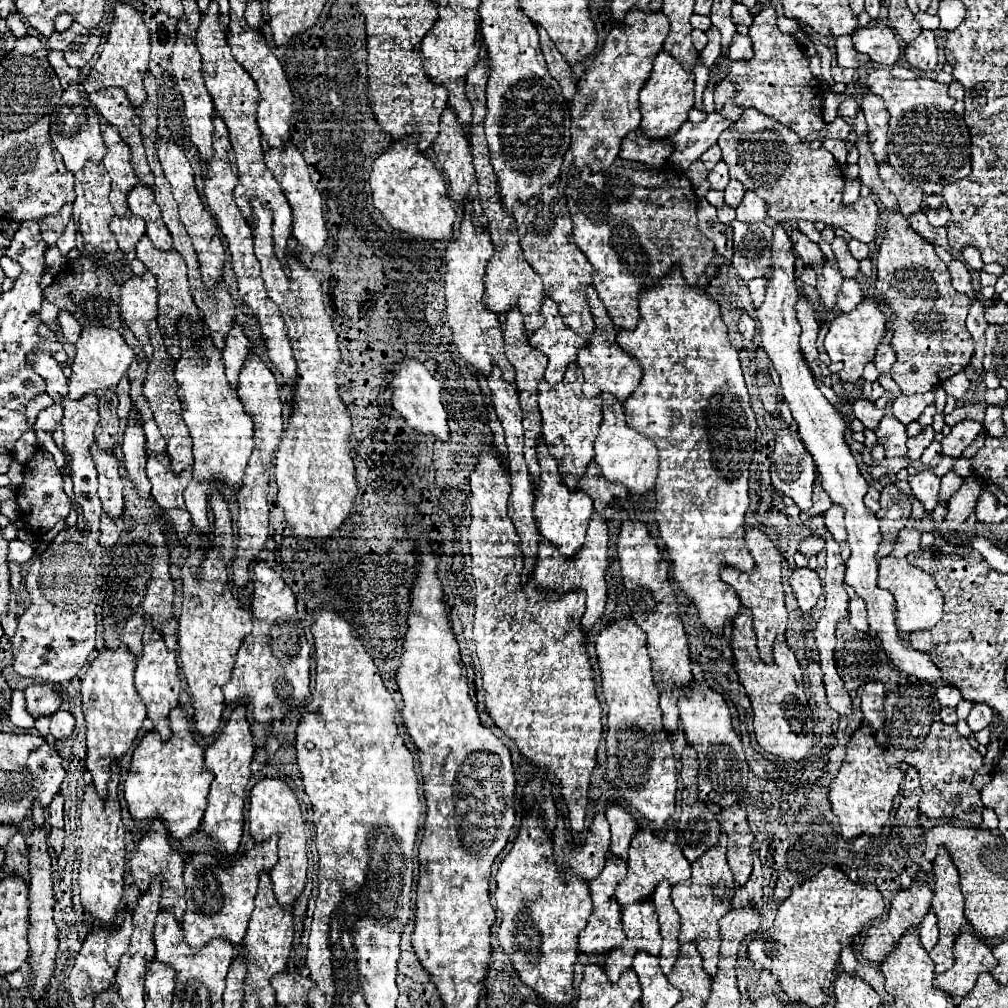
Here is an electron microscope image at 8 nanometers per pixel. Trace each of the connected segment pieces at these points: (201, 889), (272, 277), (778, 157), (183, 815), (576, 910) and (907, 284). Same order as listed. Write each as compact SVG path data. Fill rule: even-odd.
M277 836L251 848L239 860L219 864L213 854L193 854L185 864L187 910L183 916L183 932L191 950L203 950L213 938L225 938L231 944L241 944L247 922L253 912L253 900L261 872L269 872L277 864Z
M257 200L251 202L257 214L253 230L255 256L261 264L261 276L269 298L279 306L285 320L285 330L297 360L297 390L293 396L293 414L289 428L285 430L281 444L275 452L275 476L277 476L277 502L285 512L287 526L293 530L297 542L311 540L321 546L327 538L349 518L353 502L357 498L359 482L351 456L351 416L339 396L337 370L341 364L341 350L335 338L331 318L325 312L319 280L289 254L287 268L281 266L273 252L271 242L271 212ZM325 330L331 330L327 344Z
M745 108L741 118L721 132L719 146L723 162L729 166L729 176L739 180L747 190L759 194L773 220L791 222L803 218L809 222L825 222L843 228L861 242L873 240L879 218L875 200L860 197L853 208L843 206L843 172L839 162L835 162L833 154L825 148L809 148L809 144L789 130L789 126L775 122L755 108Z
M181 706L171 712L171 730L173 736L165 744L155 732L141 738L131 758L129 776L123 784L123 796L137 822L161 820L175 840L183 840L191 836L203 820L213 774L203 766L203 750L197 746L187 714Z
M535 810L523 818L519 836L497 872L495 904L497 910L501 912L497 938L503 952L511 960L513 968L517 970L519 978L529 988L533 988L541 996L541 1000L555 1006L567 1006L575 1000L573 964L577 960L577 936L585 928L587 918L591 914L591 898L589 898L589 888L581 878L561 874L557 866L551 866L551 862L553 862L553 844L545 834L545 826Z
M867 134L865 138L857 138L855 148L859 150L859 180L869 186L875 198L879 198L891 212L885 238L877 252L875 284L893 312L891 346L895 348L897 362L893 364L891 376L903 394L923 394L969 364L973 354L973 338L965 328L965 318L971 308L971 298L951 286L949 270L935 254L933 246L915 234L901 214L895 214L897 198L883 186L877 174L879 166L873 158Z

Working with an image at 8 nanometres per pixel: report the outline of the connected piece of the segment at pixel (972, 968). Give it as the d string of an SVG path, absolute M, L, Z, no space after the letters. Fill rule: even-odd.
M959 934L953 952L955 964L933 980L939 990L951 996L965 996L975 986L979 974L991 972L997 966L991 948L973 934Z

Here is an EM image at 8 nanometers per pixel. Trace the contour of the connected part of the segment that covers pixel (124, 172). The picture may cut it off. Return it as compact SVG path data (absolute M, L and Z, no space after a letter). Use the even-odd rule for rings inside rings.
M107 124L103 128L103 140L109 150L103 158L105 170L111 176L109 200L117 212L117 216L125 216L129 210L127 194L129 194L129 190L133 190L135 184L139 184L139 180L131 168L131 152L129 152L129 146L121 140L117 128L111 124Z

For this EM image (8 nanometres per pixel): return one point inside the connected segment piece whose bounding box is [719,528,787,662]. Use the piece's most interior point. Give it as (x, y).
(762, 592)

